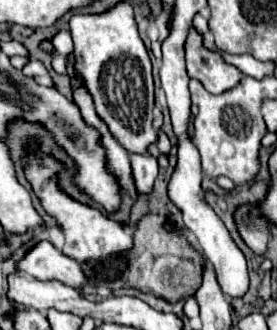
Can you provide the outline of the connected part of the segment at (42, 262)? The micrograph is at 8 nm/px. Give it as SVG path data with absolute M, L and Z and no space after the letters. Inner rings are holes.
M48 240L34 244L16 262L16 268L38 280L60 280L74 288L80 288L86 284L82 266L74 258L70 258L64 252L60 252L58 248L54 248Z

